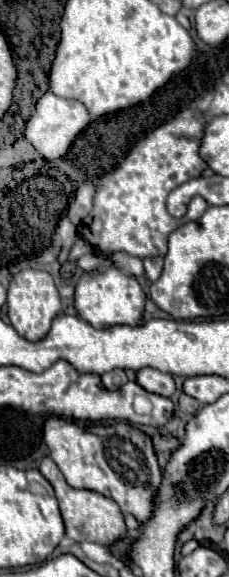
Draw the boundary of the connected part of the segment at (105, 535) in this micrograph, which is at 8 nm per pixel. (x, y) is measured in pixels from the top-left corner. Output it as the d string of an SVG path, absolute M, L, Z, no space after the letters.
M48 456L40 464L40 472L52 484L52 488L56 492L68 538L72 538L74 542L96 542L96 544L102 544L102 546L112 546L116 540L122 540L126 536L124 516L122 516L120 508L116 506L116 502L112 502L110 498L104 498L96 492L76 490L76 488L68 486L64 476L60 474L58 466L54 464L54 460L48 458Z

